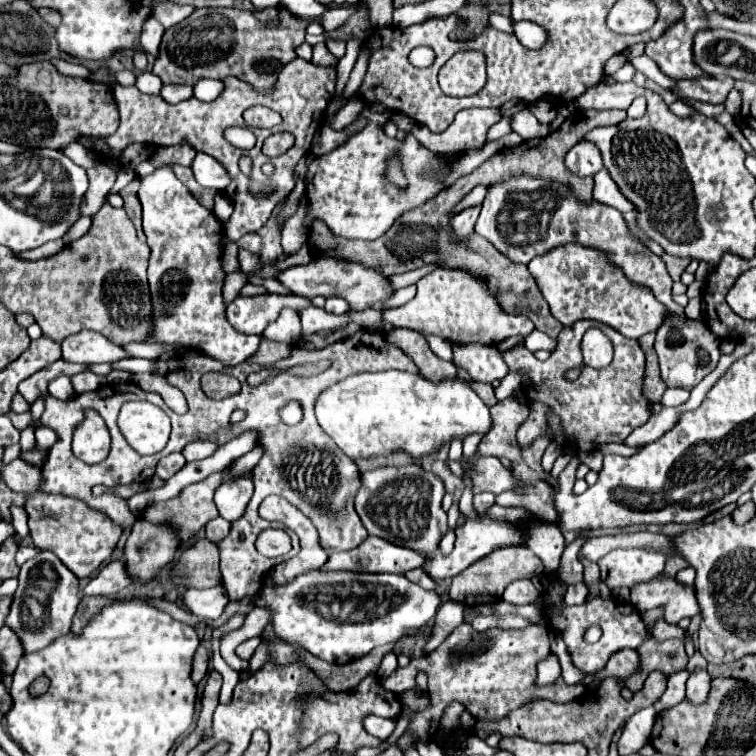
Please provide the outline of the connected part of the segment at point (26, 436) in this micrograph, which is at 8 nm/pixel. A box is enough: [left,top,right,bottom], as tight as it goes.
[20,426,35,452]

